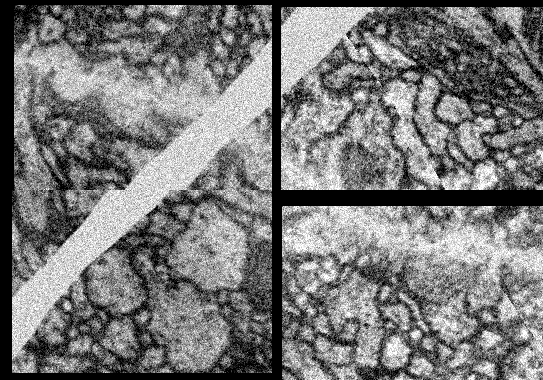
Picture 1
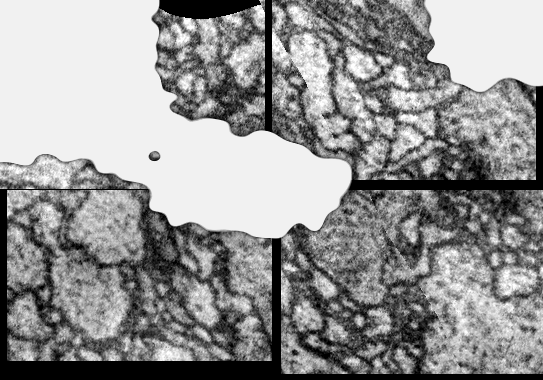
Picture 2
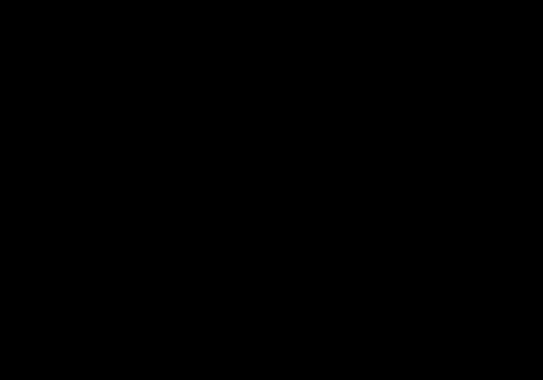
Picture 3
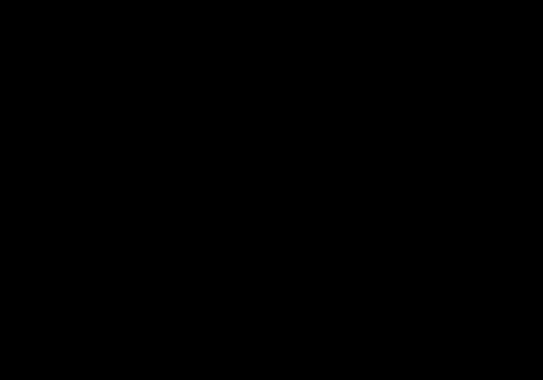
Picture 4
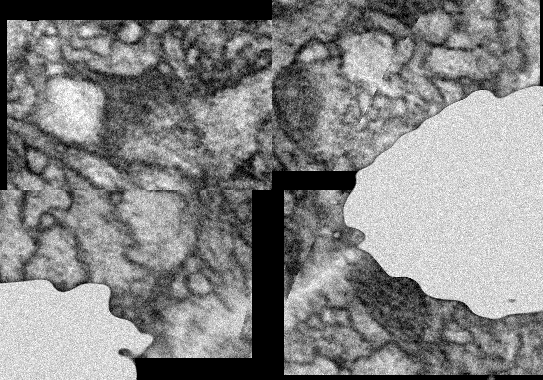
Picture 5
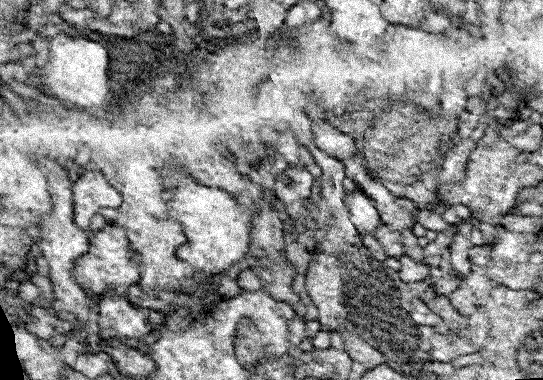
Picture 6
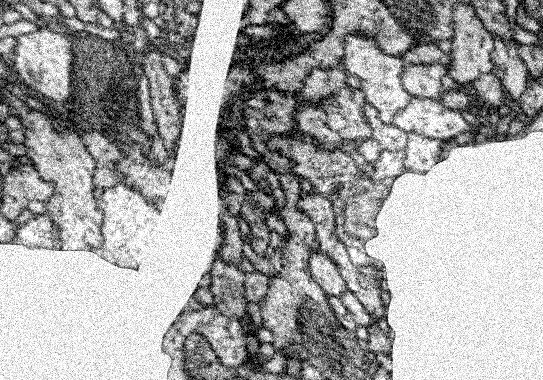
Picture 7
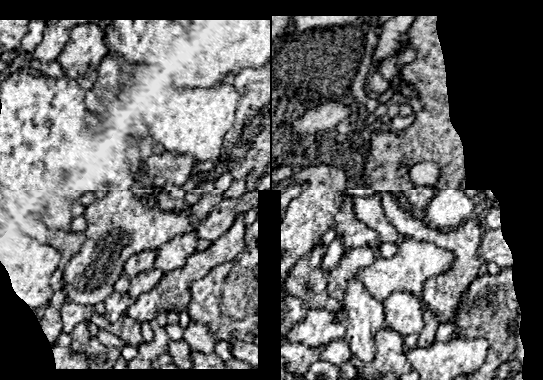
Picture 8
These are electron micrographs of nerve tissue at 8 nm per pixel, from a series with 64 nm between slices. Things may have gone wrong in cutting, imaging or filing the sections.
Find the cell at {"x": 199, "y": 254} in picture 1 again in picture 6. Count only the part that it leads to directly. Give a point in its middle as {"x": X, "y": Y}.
{"x": 218, "y": 235}

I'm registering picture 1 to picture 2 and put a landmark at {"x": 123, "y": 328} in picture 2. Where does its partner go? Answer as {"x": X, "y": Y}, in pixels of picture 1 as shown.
{"x": 215, "y": 351}

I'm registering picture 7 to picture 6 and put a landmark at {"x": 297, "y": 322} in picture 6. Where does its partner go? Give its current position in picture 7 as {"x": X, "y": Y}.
{"x": 250, "y": 343}

